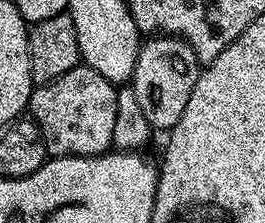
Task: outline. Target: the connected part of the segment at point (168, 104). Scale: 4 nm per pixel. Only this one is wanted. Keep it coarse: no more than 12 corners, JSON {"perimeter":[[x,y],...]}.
{"perimeter":[[145,38],[130,80],[152,129],[171,129],[202,70],[188,40]]}

